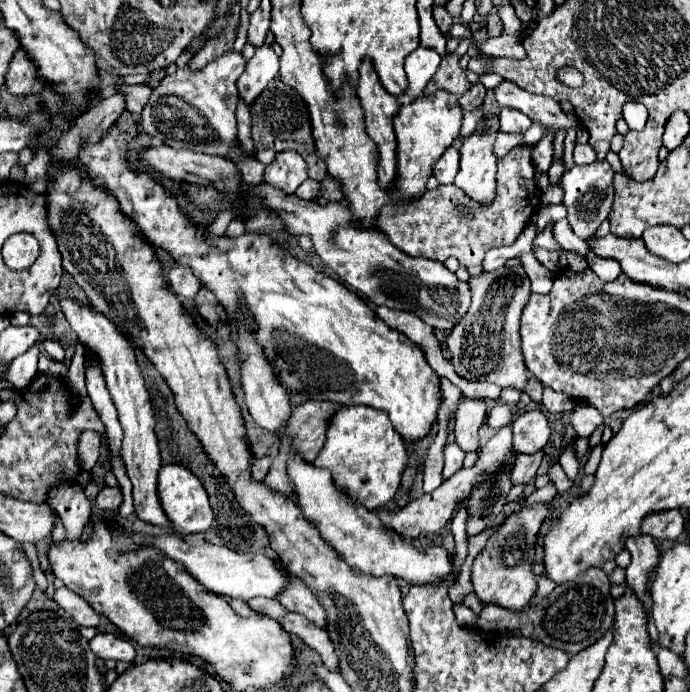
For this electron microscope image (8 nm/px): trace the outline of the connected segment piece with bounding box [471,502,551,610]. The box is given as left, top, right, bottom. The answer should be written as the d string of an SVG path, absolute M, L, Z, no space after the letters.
M521 502L517 504L515 512L505 518L505 524L489 538L487 546L475 558L471 572L473 590L483 604L497 604L507 610L521 610L531 602L537 590L537 578L531 570L535 558L535 536L541 528L541 522L549 514L551 514L549 504L527 508Z

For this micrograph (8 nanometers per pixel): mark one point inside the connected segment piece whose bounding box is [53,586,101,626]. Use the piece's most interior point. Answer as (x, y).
(83, 613)

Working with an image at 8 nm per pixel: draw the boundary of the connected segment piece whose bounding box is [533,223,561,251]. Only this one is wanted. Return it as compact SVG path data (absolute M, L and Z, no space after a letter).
M550 223L542 232L540 232L534 242L533 242L533 250L536 251L537 248L543 249L553 249L553 250L561 250L561 247L555 239L553 238L552 226L554 223Z

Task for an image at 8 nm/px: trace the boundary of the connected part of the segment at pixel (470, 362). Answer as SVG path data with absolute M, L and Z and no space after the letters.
M523 266L499 268L497 272L483 272L469 280L473 288L473 302L469 312L447 336L447 348L451 352L451 362L455 372L473 382L493 382L501 388L525 388L527 372L521 354L519 324L521 312L531 296L531 284Z

